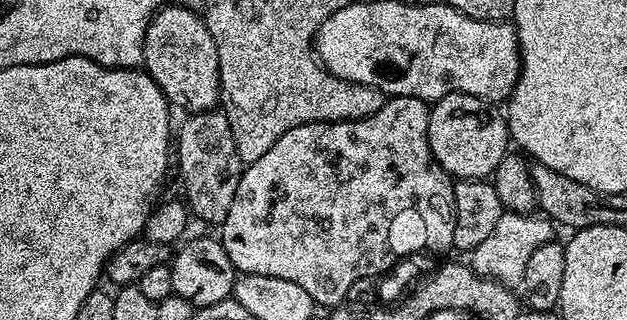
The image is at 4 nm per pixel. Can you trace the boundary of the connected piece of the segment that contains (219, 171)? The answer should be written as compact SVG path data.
M217 108L207 109L205 113L191 113L187 121L176 129L176 169L182 176L182 185L186 188L184 200L193 216L214 227L221 227L228 215L228 207L232 207L232 199L236 199L236 187L242 178L244 163L236 151L236 139L232 135L232 127L228 123L225 112Z

